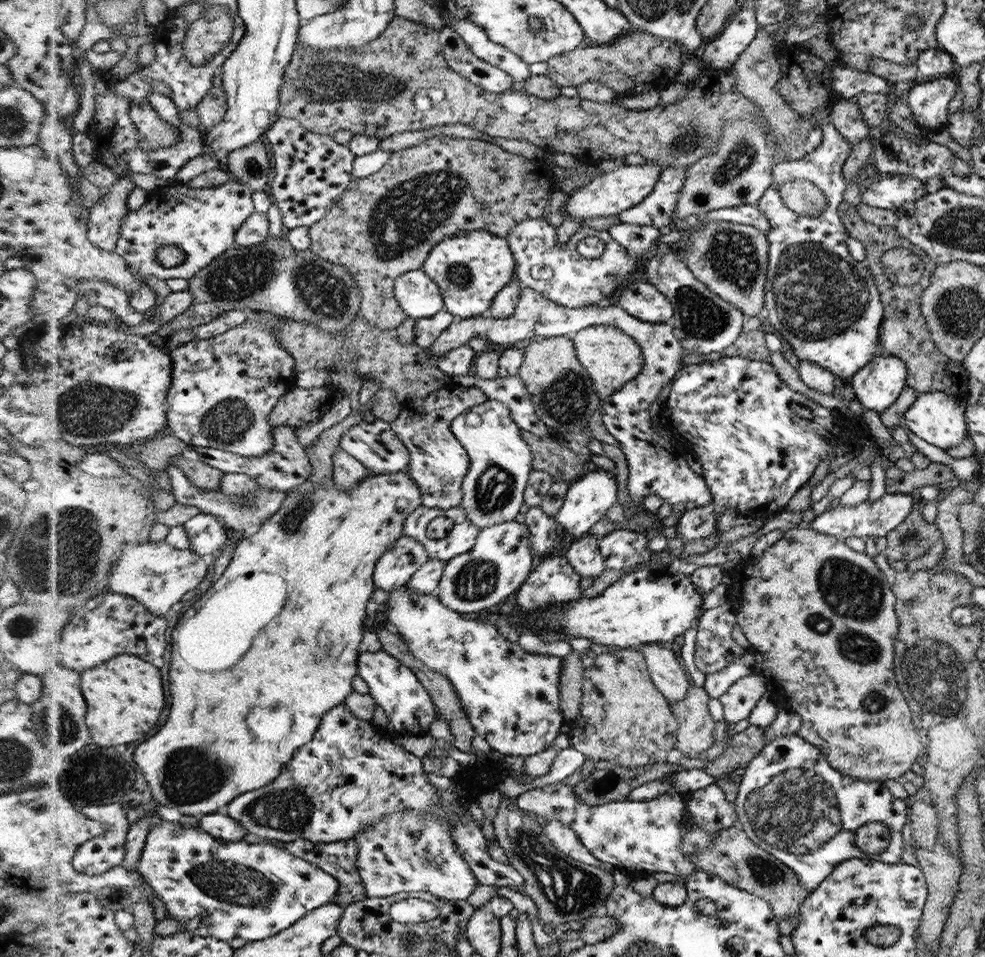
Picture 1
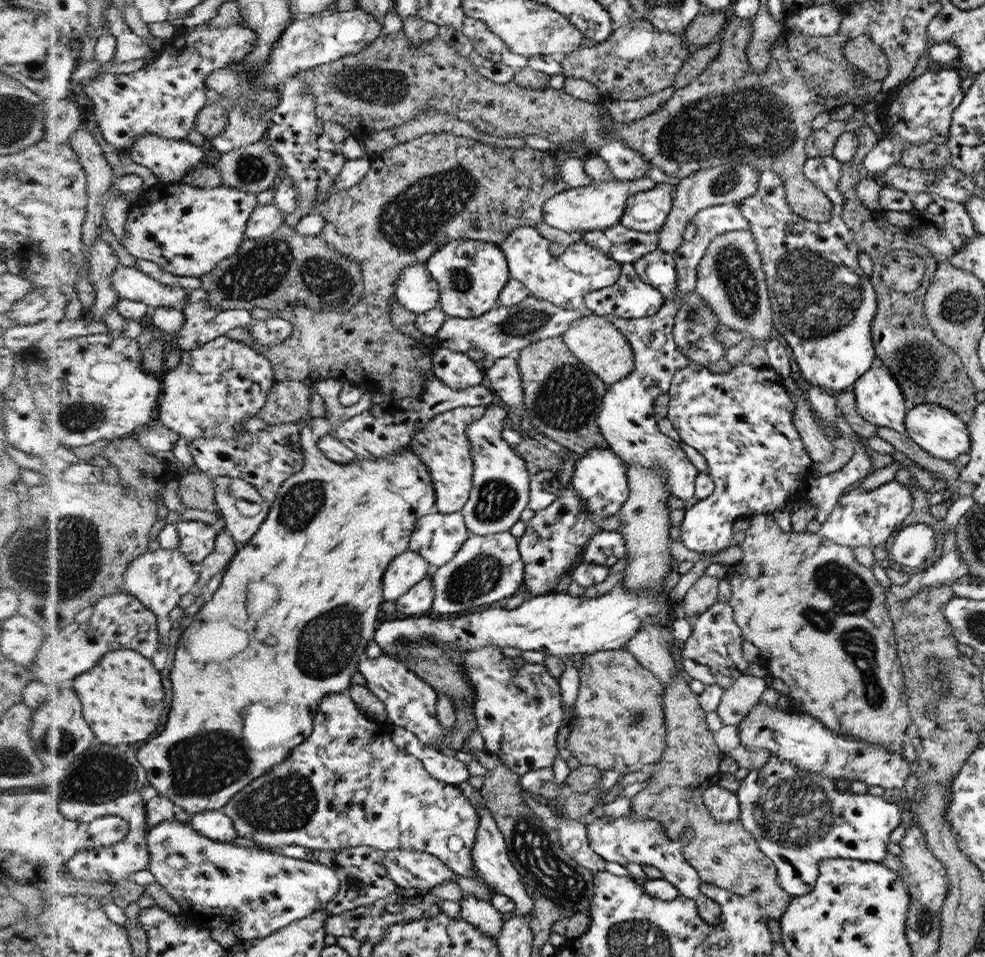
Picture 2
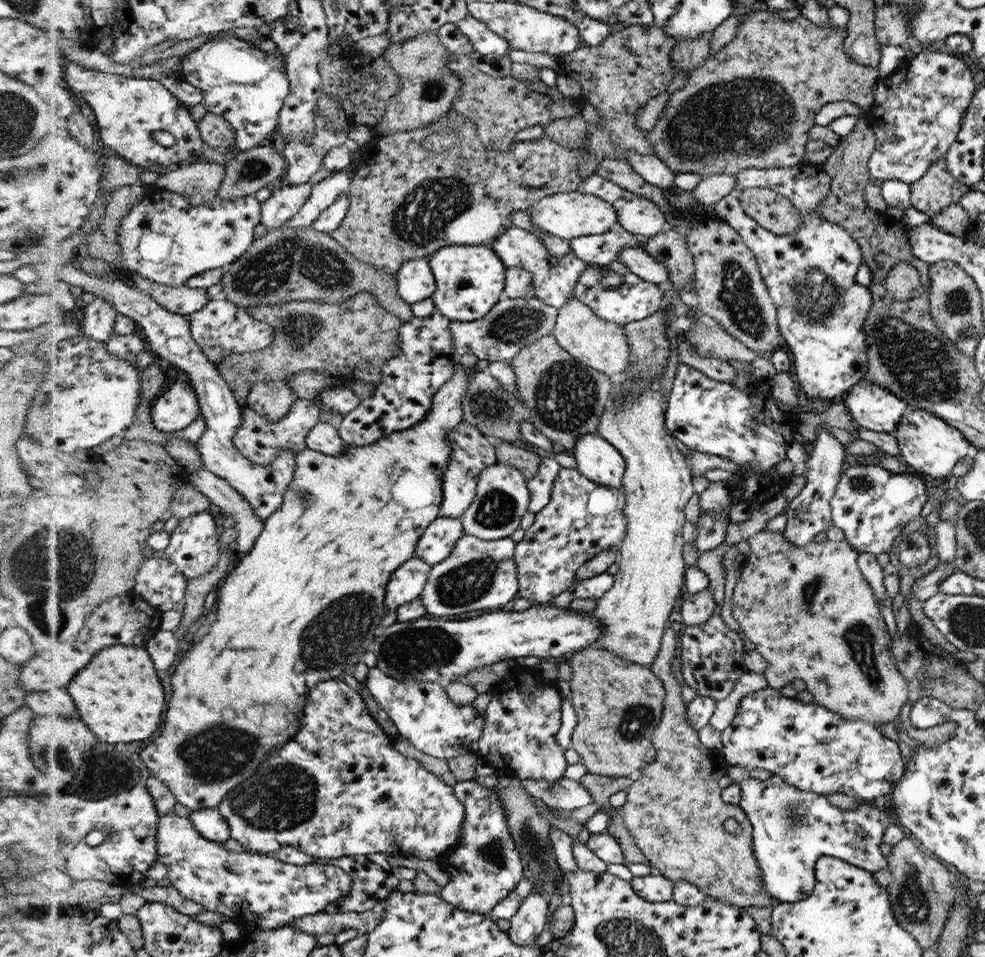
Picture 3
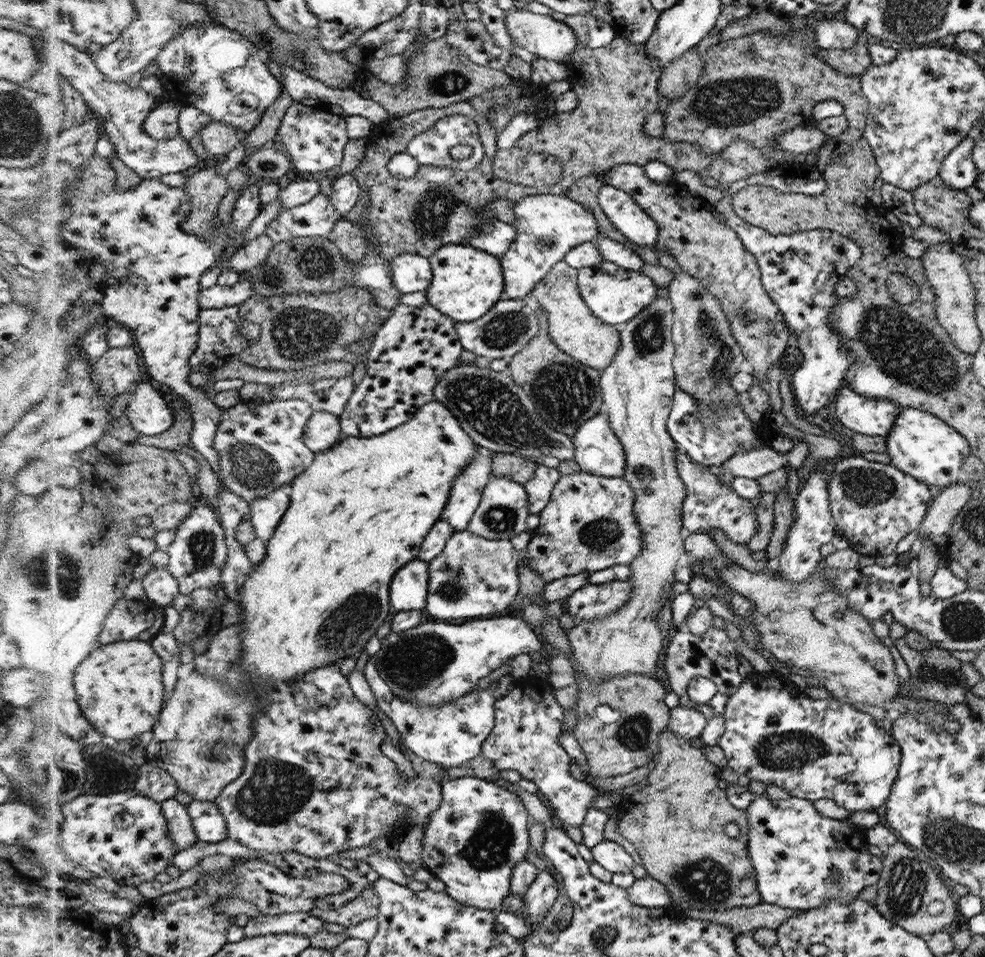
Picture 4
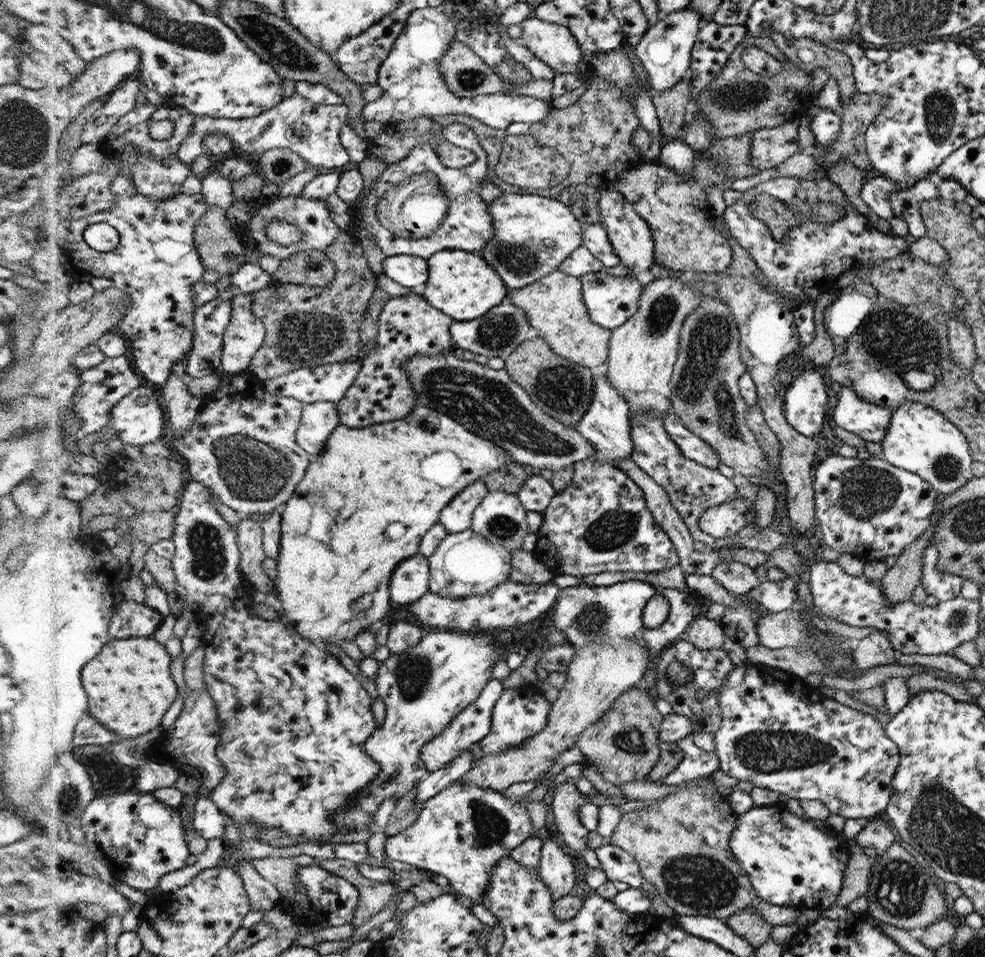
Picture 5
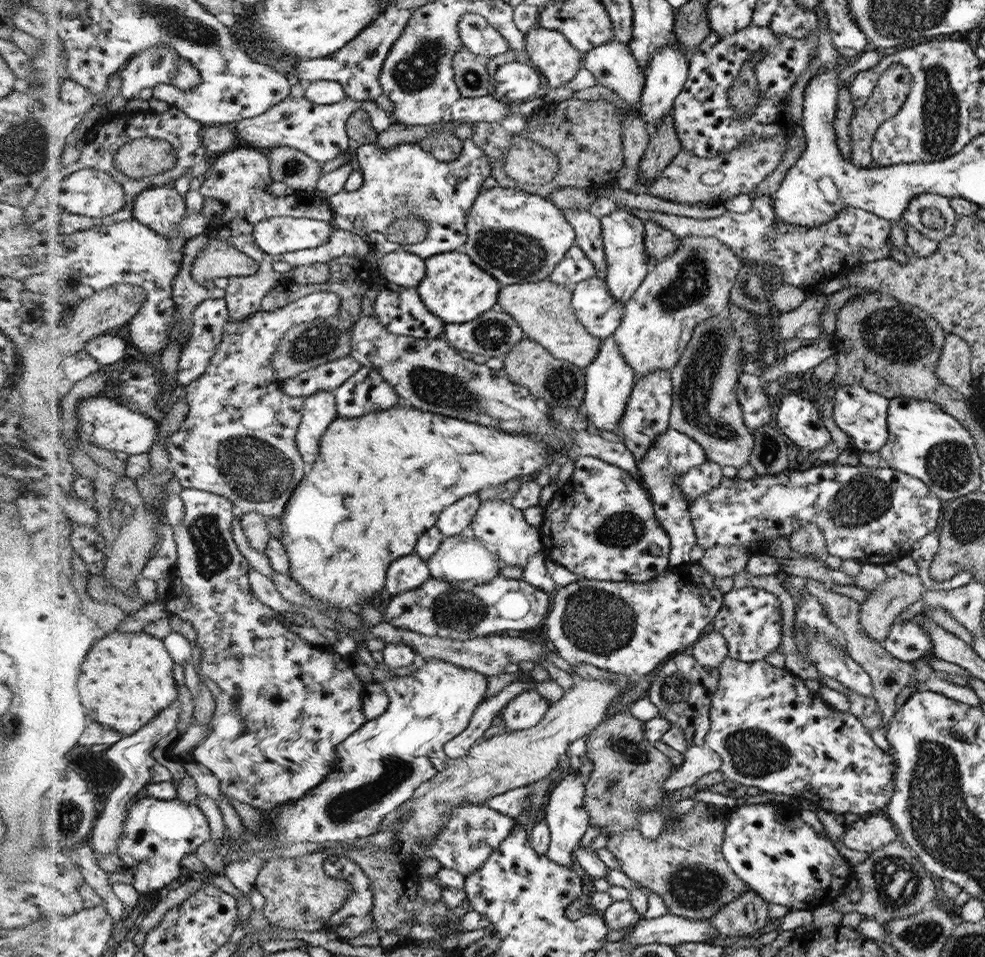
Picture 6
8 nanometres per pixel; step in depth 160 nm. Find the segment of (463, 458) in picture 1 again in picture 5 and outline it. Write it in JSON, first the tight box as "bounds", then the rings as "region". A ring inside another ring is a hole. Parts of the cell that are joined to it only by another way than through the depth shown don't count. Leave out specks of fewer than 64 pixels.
{"bounds":[438,479,489,534],"region":[[[485,479],[469,485],[442,510],[438,524],[442,524],[450,534],[470,529],[475,509],[489,493]]]}

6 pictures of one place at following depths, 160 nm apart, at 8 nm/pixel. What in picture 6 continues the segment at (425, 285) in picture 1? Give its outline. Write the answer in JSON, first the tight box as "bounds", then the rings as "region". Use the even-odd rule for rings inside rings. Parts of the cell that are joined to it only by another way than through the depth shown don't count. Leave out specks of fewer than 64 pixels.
{"bounds":[378,251,427,287],"region":[[[394,251],[380,257],[378,273],[398,286],[417,287],[427,276],[426,260],[406,251]]]}

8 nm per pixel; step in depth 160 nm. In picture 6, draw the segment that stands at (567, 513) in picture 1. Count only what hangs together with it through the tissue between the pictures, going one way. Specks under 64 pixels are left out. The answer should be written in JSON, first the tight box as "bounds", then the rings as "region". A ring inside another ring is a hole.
{"bounds":[582,336,636,434],"region":[[[613,336],[602,340],[603,348],[599,356],[585,368],[587,376],[587,394],[583,398],[582,410],[588,419],[588,425],[596,428],[598,432],[618,434],[619,425],[627,412],[627,404],[636,386],[635,371],[624,356],[620,354],[618,343]]]}

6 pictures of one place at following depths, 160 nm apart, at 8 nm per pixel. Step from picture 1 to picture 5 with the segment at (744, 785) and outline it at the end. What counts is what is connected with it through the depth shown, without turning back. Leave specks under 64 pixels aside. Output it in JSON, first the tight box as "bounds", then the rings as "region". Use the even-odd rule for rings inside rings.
{"bounds":[731,808,850,912],"region":[[[756,808],[739,816],[737,829],[731,838],[731,847],[743,866],[743,870],[750,876],[751,885],[758,892],[762,901],[777,906],[788,906],[802,912],[812,908],[821,912],[834,904],[842,890],[843,878],[846,876],[848,854],[844,849],[850,848],[847,838],[841,836],[841,832],[834,832],[830,828],[818,829],[816,825],[795,814],[770,808]]]}

